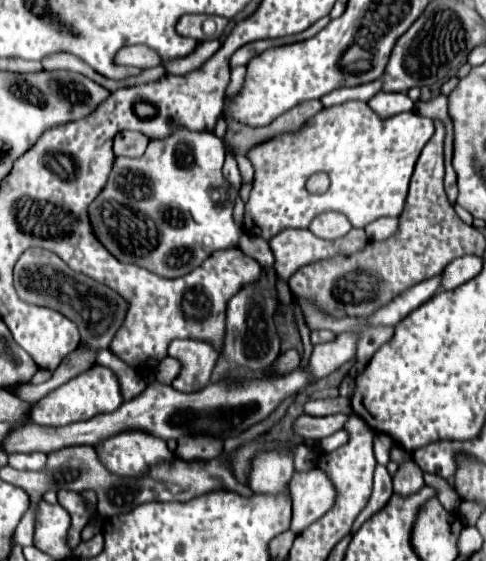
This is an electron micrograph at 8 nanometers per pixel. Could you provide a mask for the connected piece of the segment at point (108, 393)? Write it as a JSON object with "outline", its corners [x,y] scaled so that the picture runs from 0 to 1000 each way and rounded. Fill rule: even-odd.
{"outline":[[[191,651],[175,665],[158,668],[142,683],[117,690],[101,704],[93,704],[84,715],[76,715],[68,733],[64,733],[64,750],[76,754],[76,758],[121,761],[121,758],[142,758],[142,754],[158,754],[158,750],[179,750],[179,747],[187,747],[187,743],[195,743],[204,736],[228,736],[249,718],[253,718],[253,708],[249,708],[237,665],[228,658],[220,658],[220,654]]]}

